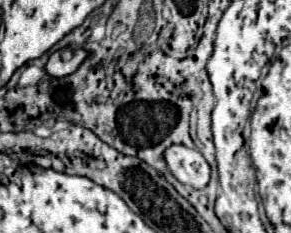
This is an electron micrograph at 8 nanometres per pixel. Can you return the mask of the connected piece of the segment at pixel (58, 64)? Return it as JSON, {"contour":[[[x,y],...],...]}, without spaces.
{"contour":[[[71,47],[59,49],[49,57],[49,61],[45,65],[45,71],[51,77],[57,77],[57,79],[59,77],[67,77],[73,71],[77,71],[77,67],[83,63],[85,57],[87,57],[85,49],[71,49]]]}

